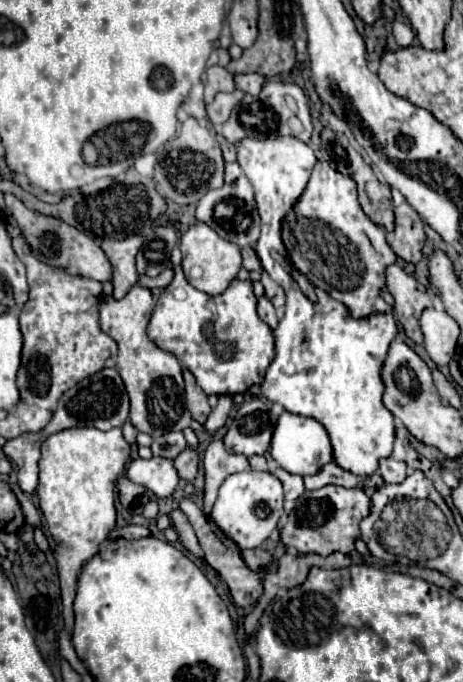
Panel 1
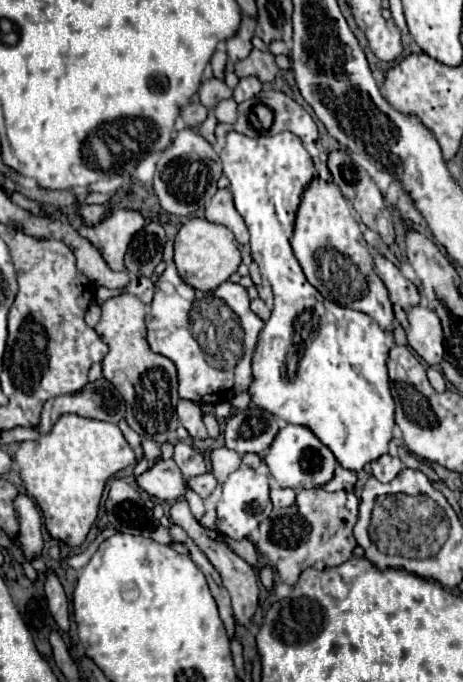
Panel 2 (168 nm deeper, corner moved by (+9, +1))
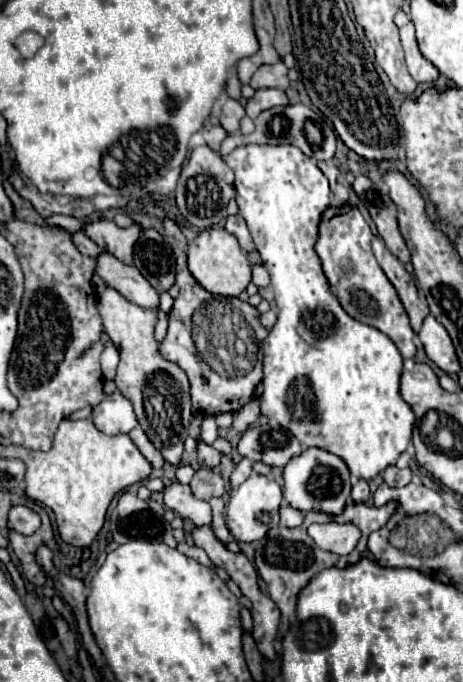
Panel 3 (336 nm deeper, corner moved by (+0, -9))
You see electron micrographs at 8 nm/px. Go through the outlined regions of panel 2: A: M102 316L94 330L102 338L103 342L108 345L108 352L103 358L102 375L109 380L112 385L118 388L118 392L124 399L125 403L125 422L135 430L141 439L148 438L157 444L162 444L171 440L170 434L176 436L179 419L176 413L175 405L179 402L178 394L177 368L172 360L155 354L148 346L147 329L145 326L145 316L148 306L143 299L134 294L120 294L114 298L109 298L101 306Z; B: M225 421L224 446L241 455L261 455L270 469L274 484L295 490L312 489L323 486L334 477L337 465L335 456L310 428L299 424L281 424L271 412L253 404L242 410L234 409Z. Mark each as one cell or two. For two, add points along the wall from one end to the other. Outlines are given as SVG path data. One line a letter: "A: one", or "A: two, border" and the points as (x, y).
A: one
B: two, border (282, 424), (272, 440), (263, 456)

